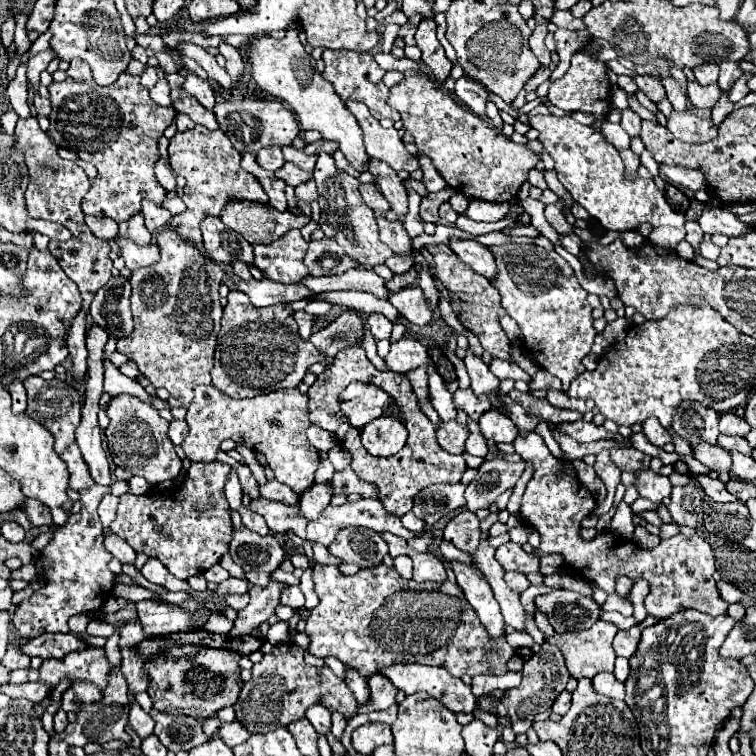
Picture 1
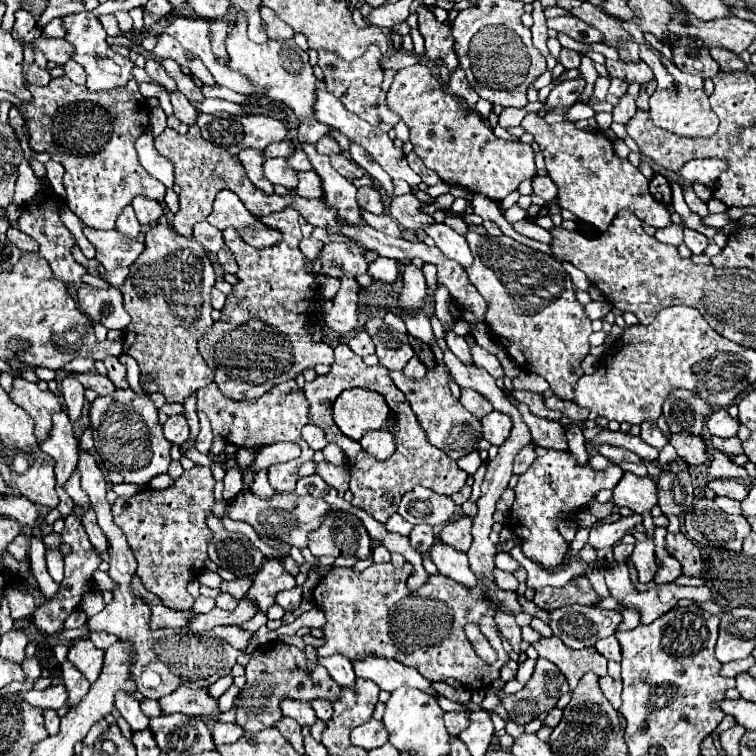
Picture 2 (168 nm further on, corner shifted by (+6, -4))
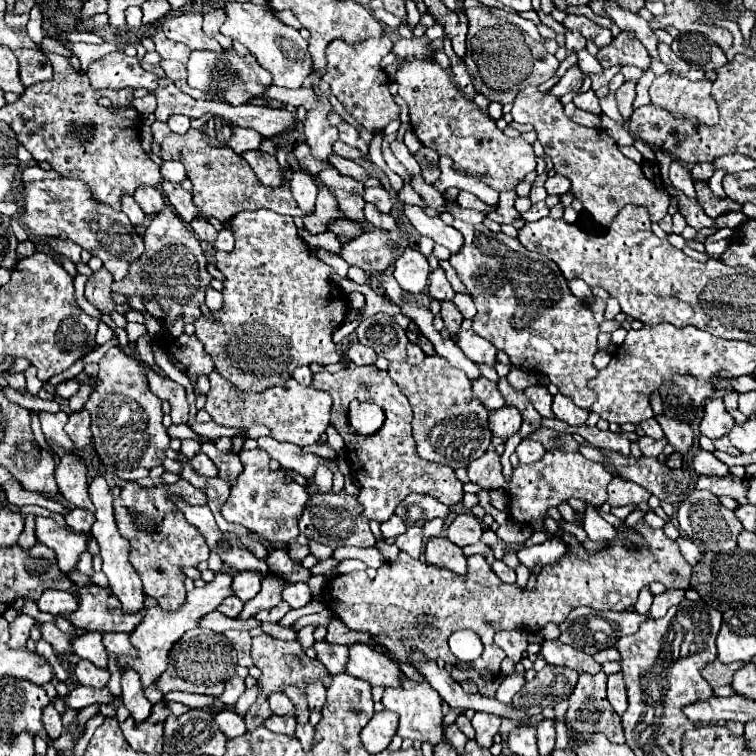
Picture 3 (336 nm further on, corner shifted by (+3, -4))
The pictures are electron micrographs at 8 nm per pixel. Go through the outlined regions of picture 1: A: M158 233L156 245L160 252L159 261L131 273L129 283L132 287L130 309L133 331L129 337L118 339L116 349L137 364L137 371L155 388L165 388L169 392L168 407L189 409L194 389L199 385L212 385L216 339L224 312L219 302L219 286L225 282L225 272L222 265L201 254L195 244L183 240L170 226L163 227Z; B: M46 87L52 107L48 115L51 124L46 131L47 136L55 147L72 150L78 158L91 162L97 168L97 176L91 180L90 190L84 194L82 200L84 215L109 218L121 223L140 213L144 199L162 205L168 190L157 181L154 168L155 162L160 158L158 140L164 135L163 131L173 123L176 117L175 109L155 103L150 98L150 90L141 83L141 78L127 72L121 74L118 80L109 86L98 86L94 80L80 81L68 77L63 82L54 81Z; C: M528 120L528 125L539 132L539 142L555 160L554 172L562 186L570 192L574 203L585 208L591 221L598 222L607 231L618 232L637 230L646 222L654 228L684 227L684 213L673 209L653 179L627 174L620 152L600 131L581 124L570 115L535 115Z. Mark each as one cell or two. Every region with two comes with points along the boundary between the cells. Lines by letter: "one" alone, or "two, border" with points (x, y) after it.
A: one
B: one
C: one

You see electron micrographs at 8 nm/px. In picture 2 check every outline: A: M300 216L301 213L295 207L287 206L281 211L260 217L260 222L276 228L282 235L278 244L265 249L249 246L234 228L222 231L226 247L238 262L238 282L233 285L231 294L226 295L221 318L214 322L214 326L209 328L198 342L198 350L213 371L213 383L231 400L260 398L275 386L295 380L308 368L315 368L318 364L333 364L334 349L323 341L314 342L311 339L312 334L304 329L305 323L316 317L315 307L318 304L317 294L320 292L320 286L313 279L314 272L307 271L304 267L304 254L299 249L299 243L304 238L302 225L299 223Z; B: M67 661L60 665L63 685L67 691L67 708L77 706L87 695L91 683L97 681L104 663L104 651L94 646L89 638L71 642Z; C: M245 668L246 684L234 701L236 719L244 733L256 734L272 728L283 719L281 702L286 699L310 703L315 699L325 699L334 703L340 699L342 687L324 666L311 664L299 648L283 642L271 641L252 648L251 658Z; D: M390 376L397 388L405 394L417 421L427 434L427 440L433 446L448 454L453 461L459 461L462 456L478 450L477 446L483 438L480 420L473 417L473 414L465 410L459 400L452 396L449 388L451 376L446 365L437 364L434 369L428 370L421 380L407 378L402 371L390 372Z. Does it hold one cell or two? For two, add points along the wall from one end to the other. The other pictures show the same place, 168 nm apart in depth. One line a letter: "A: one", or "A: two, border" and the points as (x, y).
A: one
B: two, border (67, 662), (79, 672), (90, 683)
C: one
D: one

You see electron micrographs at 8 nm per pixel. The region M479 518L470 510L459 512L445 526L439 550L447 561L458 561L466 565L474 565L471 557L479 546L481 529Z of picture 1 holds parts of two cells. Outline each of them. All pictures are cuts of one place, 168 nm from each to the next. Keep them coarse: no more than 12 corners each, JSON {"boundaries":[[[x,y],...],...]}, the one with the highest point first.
{"boundaries":[[[470,510],[445,526],[443,538],[470,555],[477,551],[481,529]],[[442,541],[441,555],[447,561],[458,561],[474,565],[474,559],[467,552],[458,550],[451,542]]]}

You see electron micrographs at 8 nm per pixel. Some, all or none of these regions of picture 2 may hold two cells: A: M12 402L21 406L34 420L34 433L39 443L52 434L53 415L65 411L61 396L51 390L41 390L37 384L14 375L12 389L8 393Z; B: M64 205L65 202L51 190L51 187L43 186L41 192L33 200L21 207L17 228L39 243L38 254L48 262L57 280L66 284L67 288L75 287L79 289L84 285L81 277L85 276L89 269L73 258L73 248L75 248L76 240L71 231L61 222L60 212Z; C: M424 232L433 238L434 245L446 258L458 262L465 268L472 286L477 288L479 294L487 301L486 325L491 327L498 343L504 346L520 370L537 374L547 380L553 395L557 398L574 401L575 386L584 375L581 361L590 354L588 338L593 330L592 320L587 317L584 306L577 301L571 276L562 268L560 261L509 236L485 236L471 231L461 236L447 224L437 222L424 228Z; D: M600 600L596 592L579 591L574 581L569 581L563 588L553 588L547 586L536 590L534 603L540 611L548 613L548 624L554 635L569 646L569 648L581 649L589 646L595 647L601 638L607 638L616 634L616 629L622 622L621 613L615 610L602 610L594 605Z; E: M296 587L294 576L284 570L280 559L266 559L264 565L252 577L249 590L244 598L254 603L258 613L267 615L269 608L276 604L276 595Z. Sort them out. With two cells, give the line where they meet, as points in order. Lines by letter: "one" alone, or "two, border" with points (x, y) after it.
A: one
B: one
C: two, border (465, 236), (473, 257), (472, 263), (465, 268)
D: two, border (593, 605), (568, 603), (550, 609), (547, 612)
E: one

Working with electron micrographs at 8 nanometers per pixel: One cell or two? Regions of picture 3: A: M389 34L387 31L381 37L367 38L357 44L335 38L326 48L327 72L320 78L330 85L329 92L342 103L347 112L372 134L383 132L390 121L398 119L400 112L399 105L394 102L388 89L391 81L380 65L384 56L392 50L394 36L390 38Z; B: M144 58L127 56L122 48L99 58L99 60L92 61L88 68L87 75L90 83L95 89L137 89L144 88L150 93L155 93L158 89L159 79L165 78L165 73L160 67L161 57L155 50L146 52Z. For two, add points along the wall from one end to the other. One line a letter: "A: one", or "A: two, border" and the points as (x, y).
A: one
B: two, border (139, 60), (139, 64), (144, 69), (151, 71), (158, 79)

